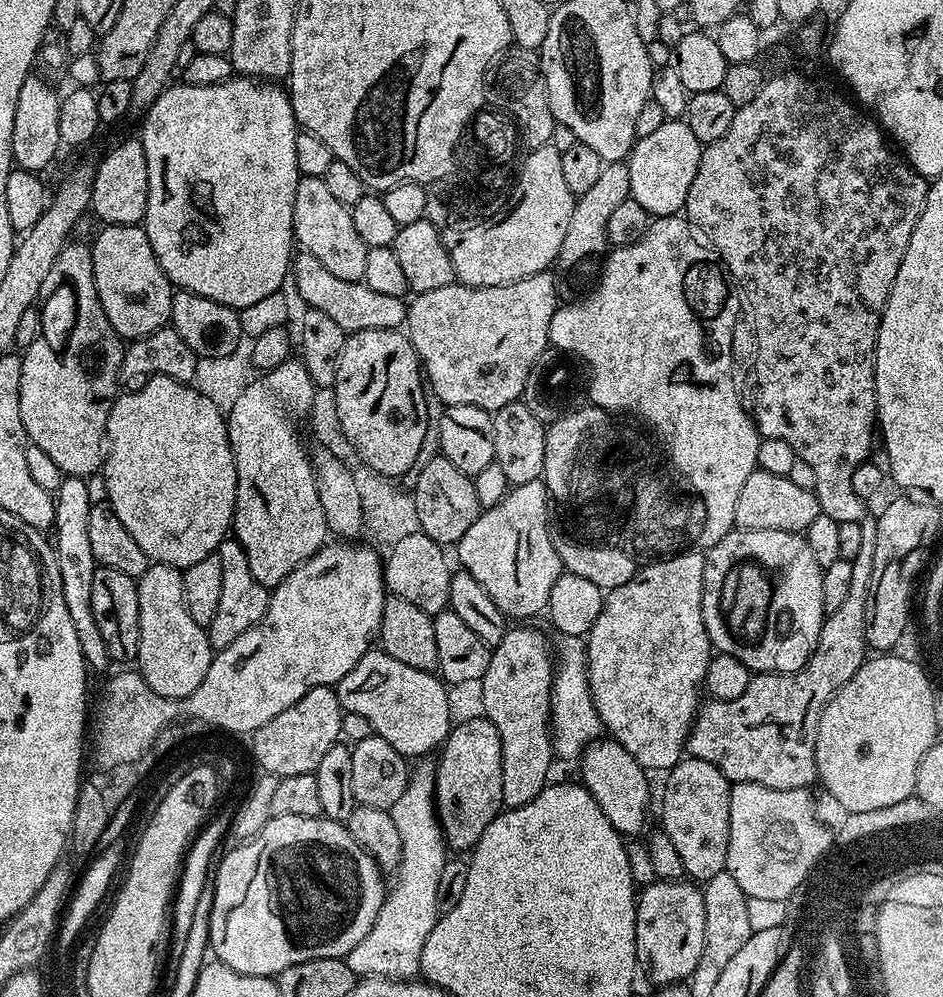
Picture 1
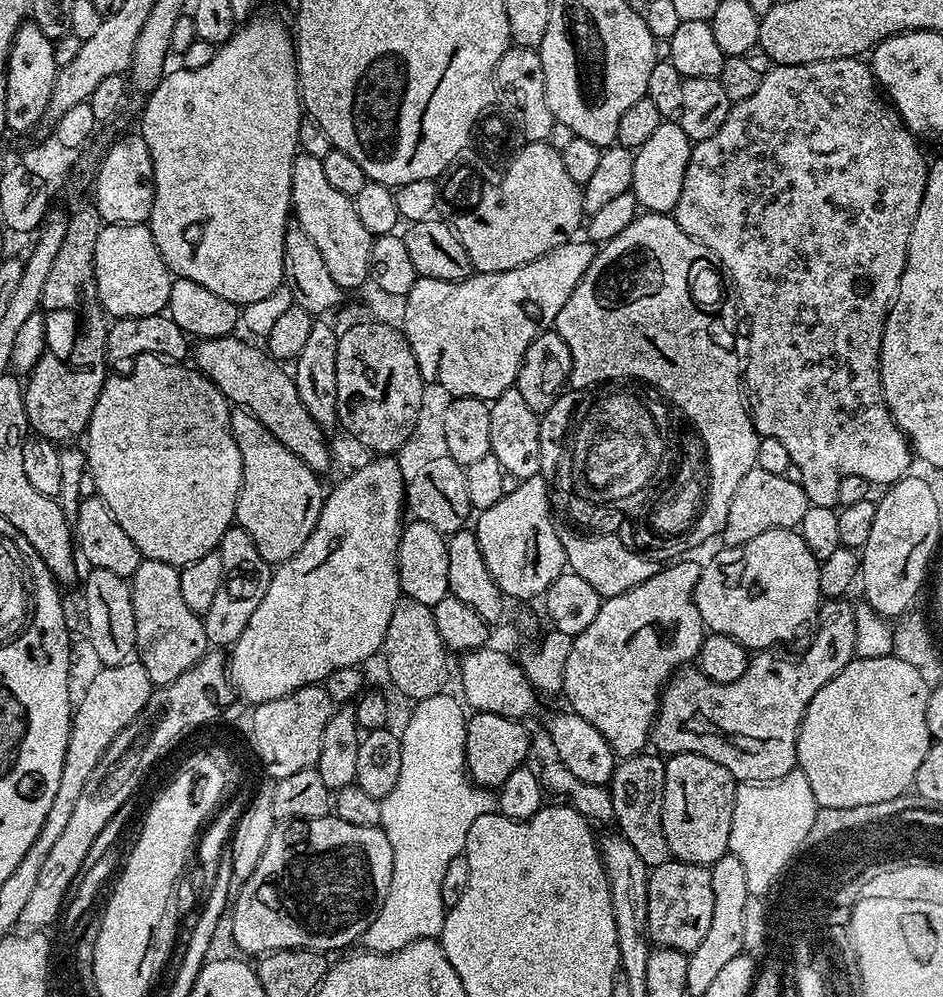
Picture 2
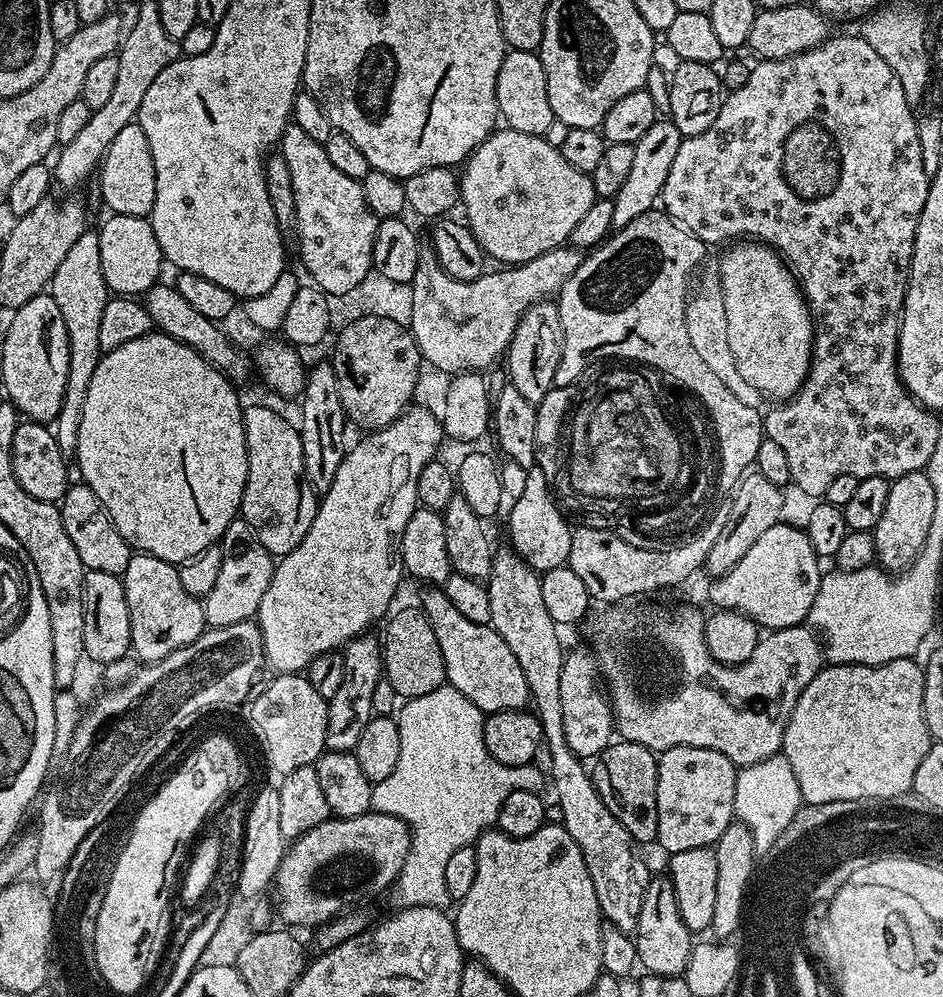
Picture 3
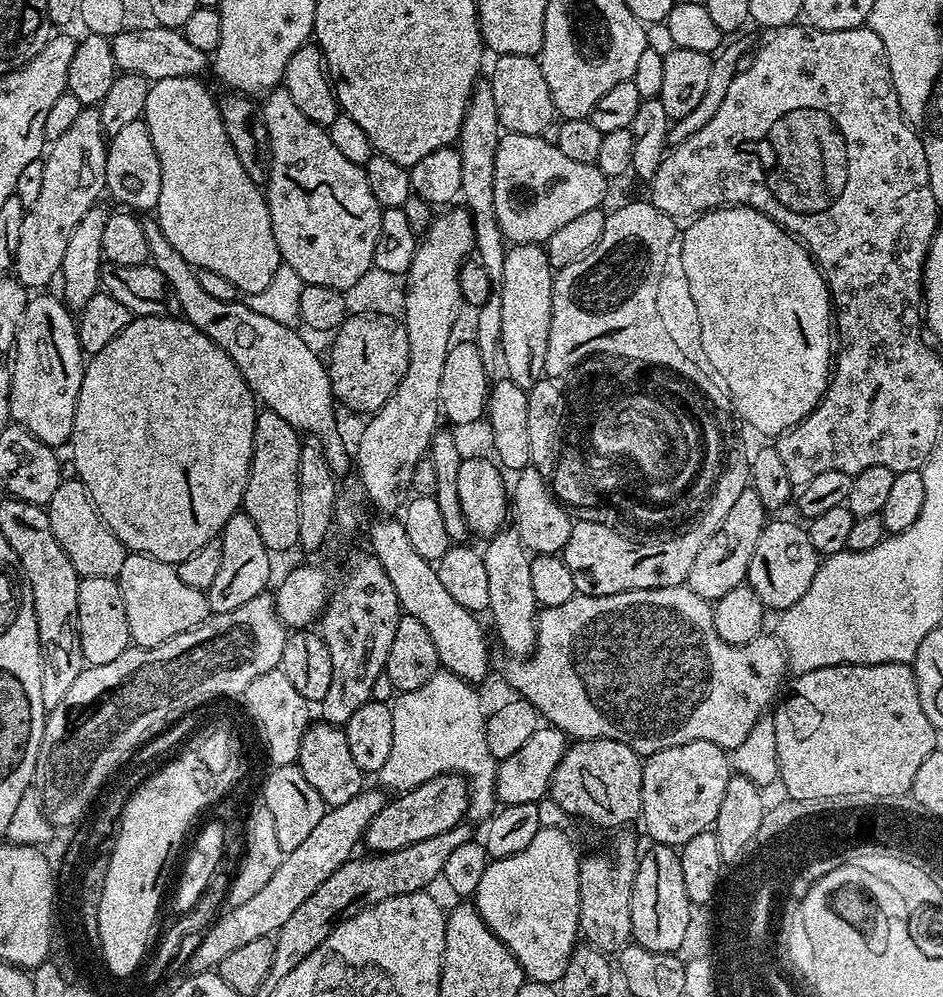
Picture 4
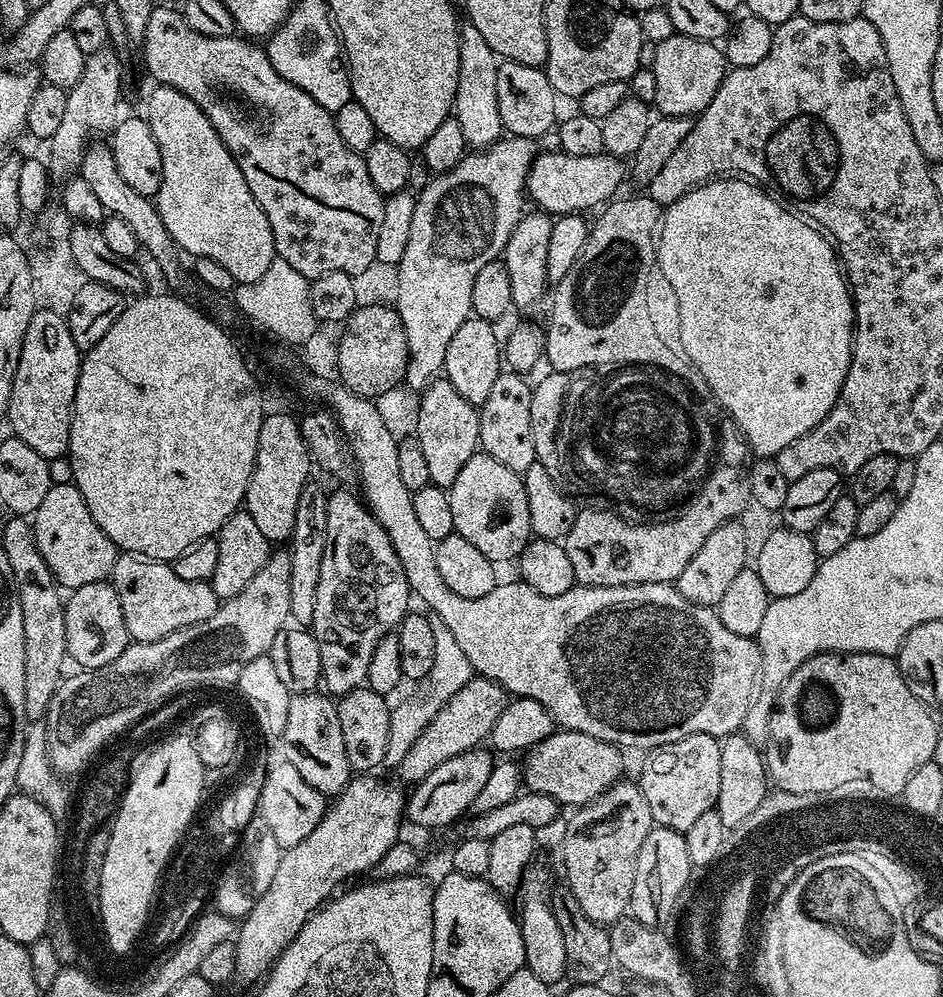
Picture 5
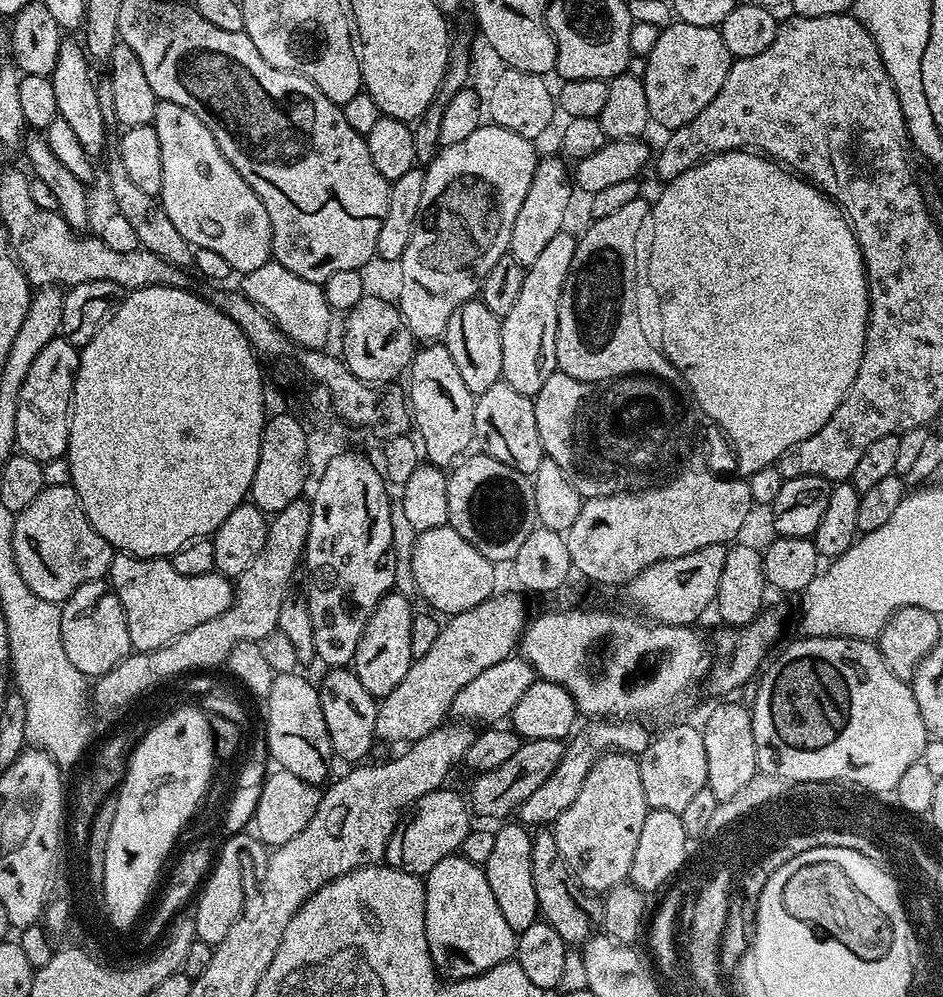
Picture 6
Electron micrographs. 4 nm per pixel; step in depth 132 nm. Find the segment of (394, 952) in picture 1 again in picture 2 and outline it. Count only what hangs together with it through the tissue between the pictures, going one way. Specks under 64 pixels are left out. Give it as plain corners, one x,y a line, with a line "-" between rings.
443,692
417,701
404,730
400,732
402,767
398,784
380,801
379,822
394,850
394,874
390,878
390,890
386,890
386,902
382,902
374,922
370,922
362,937
363,947
369,952
397,952
419,940
439,937
446,915
442,902
446,866
462,855
470,826
476,819
482,818
482,814
493,811
496,804
493,793
474,785
467,772
465,740
468,716
461,701
449,694

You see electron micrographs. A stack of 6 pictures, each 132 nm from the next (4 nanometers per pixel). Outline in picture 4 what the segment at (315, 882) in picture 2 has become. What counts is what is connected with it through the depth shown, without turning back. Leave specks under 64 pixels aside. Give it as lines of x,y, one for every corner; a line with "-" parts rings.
442,773
412,791
401,791
395,798
372,819
362,837
373,853
402,850
402,846
422,842
422,838
434,838
434,834
456,827
468,816
469,782
458,773

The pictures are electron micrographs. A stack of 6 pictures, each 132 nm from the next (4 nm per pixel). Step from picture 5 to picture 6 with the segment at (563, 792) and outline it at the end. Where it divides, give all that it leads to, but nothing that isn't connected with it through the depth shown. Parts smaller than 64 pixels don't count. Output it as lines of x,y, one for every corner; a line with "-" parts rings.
529,740
521,743
520,748
514,750
514,755
502,762
502,766
494,766
494,770
473,775
472,789
466,792
471,811
477,817
489,816
495,822
511,817
508,815
519,810
522,802
526,802
526,798
530,798
530,794
534,794
534,790
538,790
538,786
542,786
550,774
554,774
564,757
564,746
564,740

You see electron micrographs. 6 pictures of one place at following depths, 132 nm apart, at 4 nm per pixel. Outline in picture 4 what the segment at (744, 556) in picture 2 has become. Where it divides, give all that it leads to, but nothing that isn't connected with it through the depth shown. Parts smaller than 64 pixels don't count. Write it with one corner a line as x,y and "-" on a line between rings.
769,519
758,538
758,546
754,546
754,558
750,558
748,567
749,588
753,588
762,598
765,609
783,610
794,606
810,590
810,582
814,582
814,574
818,557
814,546
810,546
807,527
795,524
792,520

